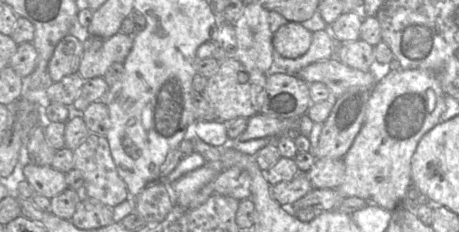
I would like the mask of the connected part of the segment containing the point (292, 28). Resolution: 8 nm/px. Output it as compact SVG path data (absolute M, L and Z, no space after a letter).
M288 21L273 33L275 51L285 58L298 58L304 55L311 45L312 33L300 22Z

